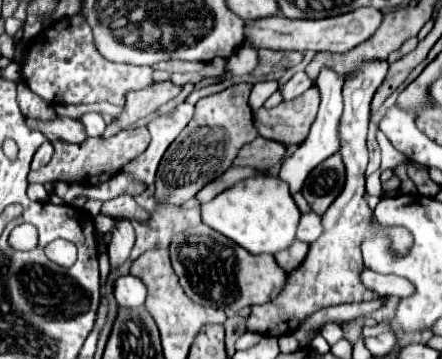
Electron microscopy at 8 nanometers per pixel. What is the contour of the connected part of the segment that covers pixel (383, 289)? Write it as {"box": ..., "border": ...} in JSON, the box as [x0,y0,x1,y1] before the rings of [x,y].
{"box":[362,270,416,298],"border":[[[364,270],[362,274],[362,280],[368,288],[376,290],[380,296],[400,296],[400,298],[406,298],[406,296],[412,296],[416,292],[416,288],[412,286],[412,282],[406,282],[406,278],[402,276],[384,276],[384,274],[376,274],[372,270]]]}

